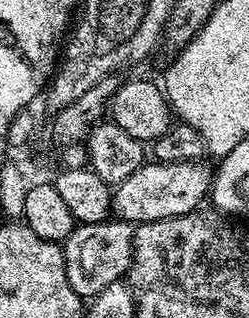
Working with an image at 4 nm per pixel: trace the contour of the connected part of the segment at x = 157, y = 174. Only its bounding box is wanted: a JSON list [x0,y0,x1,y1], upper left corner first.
[111,160,212,223]

